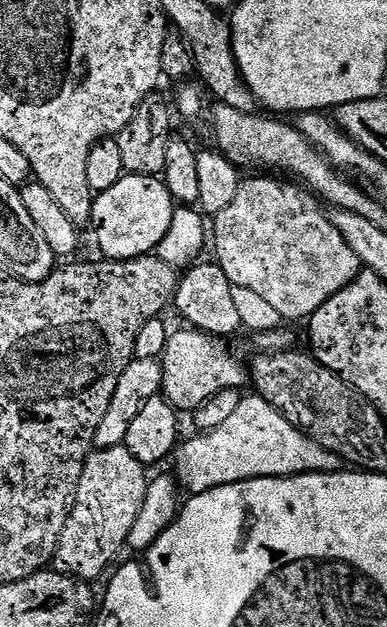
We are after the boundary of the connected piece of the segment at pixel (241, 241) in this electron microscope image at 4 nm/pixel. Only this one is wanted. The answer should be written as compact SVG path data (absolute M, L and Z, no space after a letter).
M248 179L241 183L234 202L230 202L230 206L214 218L214 260L235 287L257 292L265 302L271 302L285 321L304 322L330 298L334 298L338 290L348 285L362 270L362 265L358 254L350 250L346 238L342 238L332 225L329 213L307 191L293 183L284 183L288 184L279 184L276 180Z

